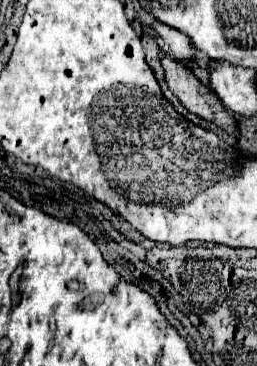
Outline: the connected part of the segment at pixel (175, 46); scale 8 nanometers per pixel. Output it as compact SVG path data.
M152 23L150 27L154 29L154 37L164 41L166 49L176 53L178 57L188 57L194 51L192 41L184 33L178 33L176 29L170 29L170 27L162 25L162 23Z

